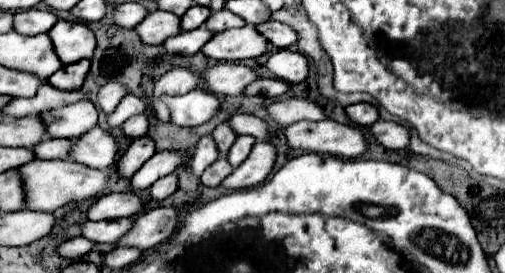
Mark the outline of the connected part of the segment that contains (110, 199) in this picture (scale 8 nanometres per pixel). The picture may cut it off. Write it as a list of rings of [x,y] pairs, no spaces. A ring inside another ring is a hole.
[[[109,193],[91,205],[91,209],[87,211],[87,217],[89,221],[119,219],[119,217],[131,217],[141,209],[143,209],[143,203],[135,193]]]

